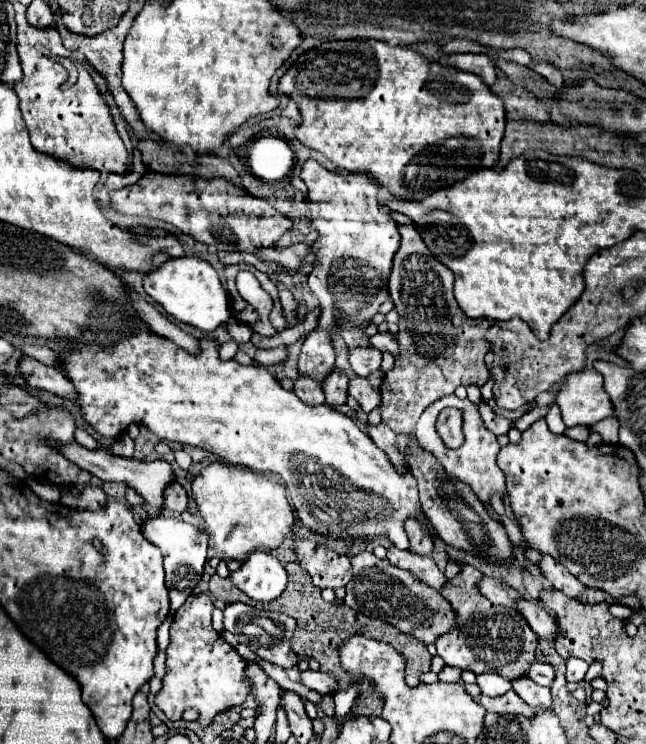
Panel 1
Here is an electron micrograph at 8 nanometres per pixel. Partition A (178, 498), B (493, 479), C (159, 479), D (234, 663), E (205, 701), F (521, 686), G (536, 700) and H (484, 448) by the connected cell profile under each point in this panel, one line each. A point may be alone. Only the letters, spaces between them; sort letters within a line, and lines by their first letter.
A
B H
C
D E
F G

